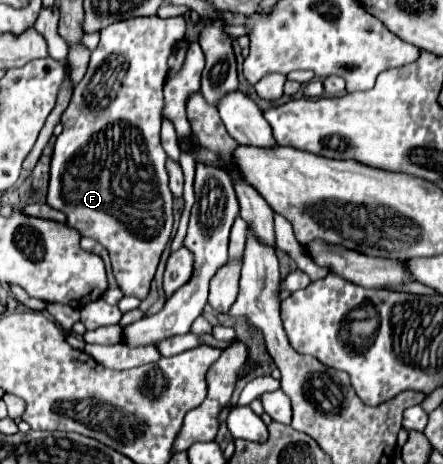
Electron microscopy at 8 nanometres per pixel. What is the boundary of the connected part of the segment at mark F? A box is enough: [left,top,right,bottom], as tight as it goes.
[46,16,186,300]

